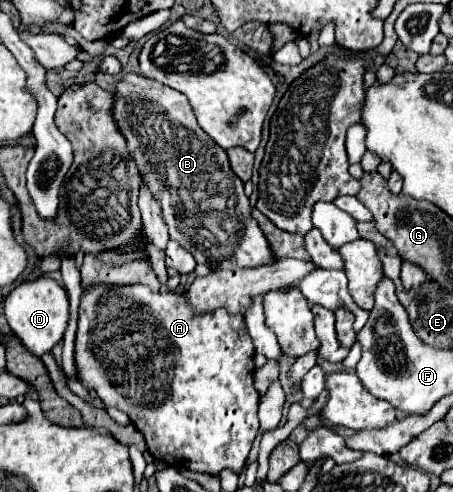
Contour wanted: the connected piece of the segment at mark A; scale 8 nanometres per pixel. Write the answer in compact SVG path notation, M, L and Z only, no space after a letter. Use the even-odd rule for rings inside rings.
M143 284L137 286L89 286L81 294L81 304L79 304L79 324L77 324L77 338L75 338L75 368L77 368L77 380L87 388L95 390L105 408L113 406L129 414L131 422L135 428L145 436L149 452L159 458L165 464L177 466L177 468L187 468L193 472L209 472L209 474L219 474L223 468L231 468L233 472L241 472L247 460L247 454L251 450L251 444L259 432L259 418L257 418L257 408L259 408L259 394L253 388L253 342L251 336L247 334L243 316L239 314L227 314L227 310L219 308L215 312L207 314L195 314L191 310L191 304L187 298L179 292L153 292Z

